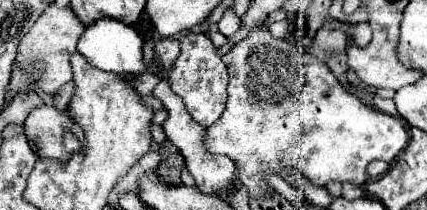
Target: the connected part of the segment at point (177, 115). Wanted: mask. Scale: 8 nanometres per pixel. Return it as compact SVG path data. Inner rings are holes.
M161 80L161 82L155 86L153 94L165 104L165 110L169 112L169 118L165 120L163 130L165 130L165 134L167 134L167 138L169 138L169 140L179 148L179 152L183 154L185 164L187 164L187 170L189 170L191 176L195 178L197 188L199 188L203 194L223 194L221 190L227 190L227 188L233 184L233 180L235 180L235 164L233 164L233 160L229 160L227 156L215 156L215 154L207 152L205 142L203 142L205 136L207 136L207 128L201 126L201 124L197 124L197 122L189 116L189 112L187 112L187 108L185 108L185 102L181 100L181 96L177 96L177 94L171 90L169 80Z

